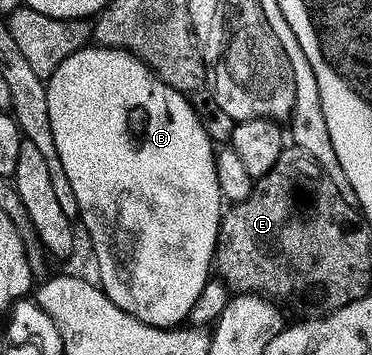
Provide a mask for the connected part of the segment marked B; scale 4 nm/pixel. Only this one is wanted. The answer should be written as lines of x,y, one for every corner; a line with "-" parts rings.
86,45
80,51
71,53
71,57
67,57
67,61
63,61
63,65
59,65
59,69
55,69
53,74
48,76
45,92
47,109
50,110
51,133
54,134
55,147
63,163
63,171
67,173
72,192
78,201
79,223
85,226
85,231
93,242
93,255
97,258
97,271
101,274
101,290
108,299
115,301
115,305
119,305
119,309
123,309
123,313
147,325
173,329
184,324
190,318
195,301
199,301
205,284
211,279
211,268
217,254
217,234
221,228
223,214
215,146
213,147
212,141
209,140
209,131
201,124
196,109
189,104
190,96
184,91
171,89
171,85
164,83
142,59
138,59
130,51
96,45

